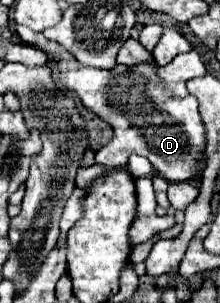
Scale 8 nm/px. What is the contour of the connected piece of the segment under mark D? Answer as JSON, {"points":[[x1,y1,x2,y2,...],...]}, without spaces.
{"points":[[18,25,16,31,26,45,34,45,46,51,48,57,56,61,60,71,60,87,66,91,74,91,86,109,102,117,114,129,114,137,108,143,108,147,96,153,96,163,106,167,120,167,122,153,136,153,146,157,166,181,180,183,200,175,200,161,204,159,204,121,198,113,198,101,196,97,170,97,156,73,156,65,116,65,116,69,112,71,84,67,60,45,48,41,42,33,34,33,32,29,22,25]]}

